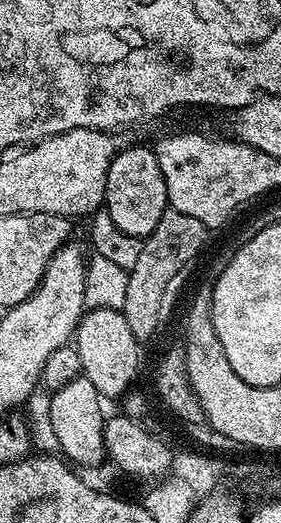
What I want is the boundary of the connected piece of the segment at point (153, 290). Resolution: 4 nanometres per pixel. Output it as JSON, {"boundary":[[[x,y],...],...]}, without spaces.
{"boundary":[[[167,208],[151,232],[140,243],[141,251],[128,271],[126,302],[120,311],[125,315],[127,325],[138,343],[145,344],[148,338],[157,334],[157,329],[168,320],[177,306],[177,297],[189,278],[189,265],[201,254],[205,246],[207,231],[195,216],[186,216],[172,208]]]}

